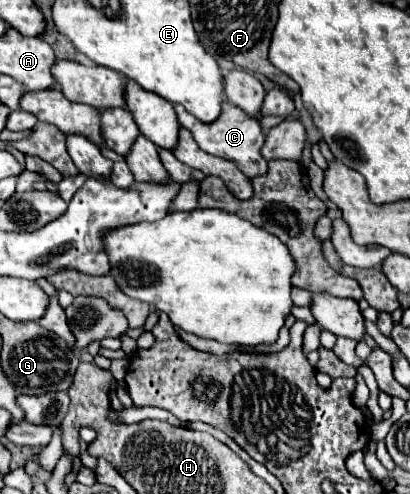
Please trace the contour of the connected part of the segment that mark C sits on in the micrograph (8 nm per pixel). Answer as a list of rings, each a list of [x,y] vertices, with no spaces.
[[[223,100],[221,104],[221,114],[217,116],[217,120],[213,120],[211,124],[207,122],[201,122],[199,118],[191,116],[181,104],[173,104],[175,112],[177,112],[177,118],[179,118],[179,124],[183,128],[187,128],[193,138],[197,140],[199,148],[213,154],[213,156],[219,156],[219,158],[227,158],[231,162],[235,162],[235,166],[247,176],[247,178],[255,178],[255,176],[263,176],[267,172],[267,162],[265,158],[261,156],[261,146],[265,142],[265,136],[263,136],[263,130],[259,126],[259,120],[247,116],[247,112],[243,112],[241,108],[235,108],[233,104],[229,104],[227,100]]]

